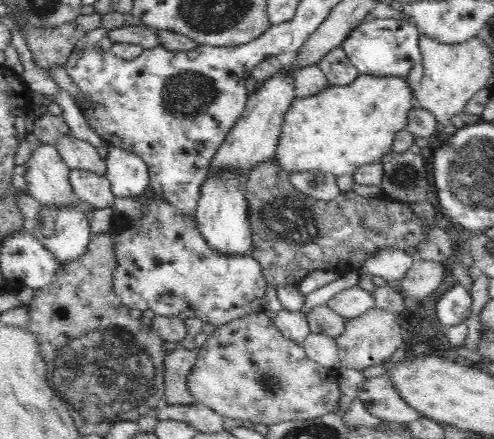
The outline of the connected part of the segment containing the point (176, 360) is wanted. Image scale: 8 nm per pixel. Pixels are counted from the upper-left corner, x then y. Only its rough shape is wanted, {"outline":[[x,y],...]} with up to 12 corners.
{"outline":[[180,346],[164,356],[164,402],[196,404],[188,374],[198,350]]}

